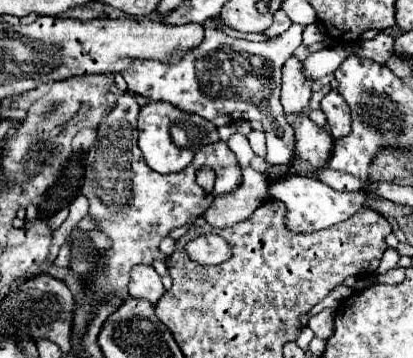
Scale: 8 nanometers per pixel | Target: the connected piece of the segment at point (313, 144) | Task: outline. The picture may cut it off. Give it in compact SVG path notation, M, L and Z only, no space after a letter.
M301 116L295 124L295 140L295 158L289 162L289 166L293 166L297 158L309 162L311 168L327 166L333 148L333 136L327 128L321 128L307 116Z

